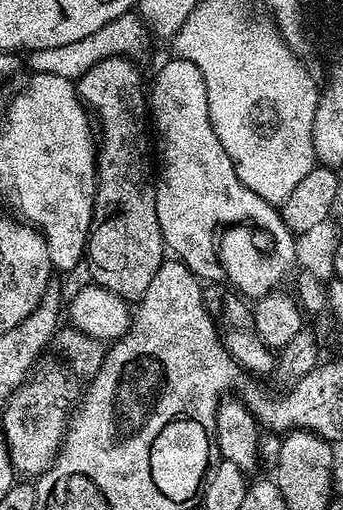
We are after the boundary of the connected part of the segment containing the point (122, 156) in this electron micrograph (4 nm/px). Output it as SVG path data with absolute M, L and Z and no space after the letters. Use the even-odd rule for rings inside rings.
M113 57L94 64L78 79L81 102L90 111L98 127L96 152L96 195L92 219L88 229L86 266L92 273L91 281L111 294L125 300L138 300L150 288L150 280L166 261L164 237L158 224L156 212L156 188L154 185L154 162L148 159L150 126L146 121L146 82L140 79L140 70L131 57Z

